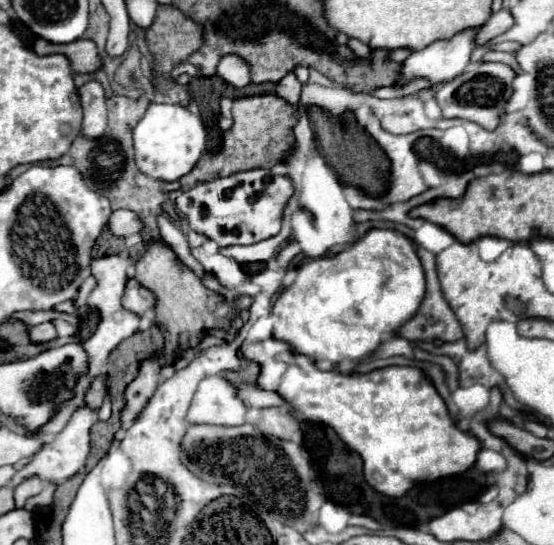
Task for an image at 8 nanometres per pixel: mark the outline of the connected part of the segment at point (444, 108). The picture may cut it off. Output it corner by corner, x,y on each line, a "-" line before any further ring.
481,62
473,68
469,68
467,72
463,72
453,82
441,84
435,90
435,98
437,98
437,104
441,106
441,112
445,118
461,118
461,120
475,122
485,130
495,130
505,112
505,104
507,104
515,76
517,76
517,72
507,64

